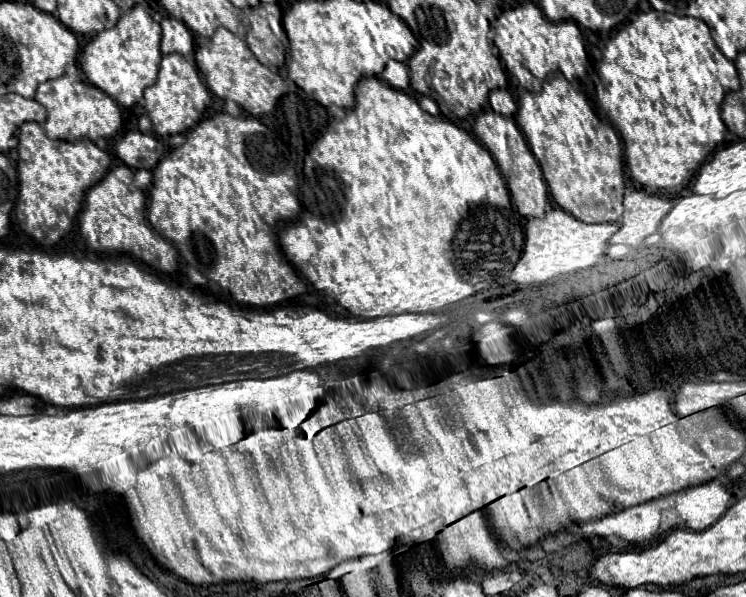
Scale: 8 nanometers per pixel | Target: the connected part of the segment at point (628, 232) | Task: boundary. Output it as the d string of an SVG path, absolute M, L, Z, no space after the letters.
M635 190L623 200L625 212L621 220L621 228L613 234L611 244L627 244L631 248L639 248L643 240L657 232L661 220L669 214L671 202L651 196L643 190Z

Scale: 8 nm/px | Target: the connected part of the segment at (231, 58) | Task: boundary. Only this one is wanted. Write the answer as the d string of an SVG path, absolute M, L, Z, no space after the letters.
M217 28L215 36L209 40L209 46L197 50L197 68L203 72L207 88L215 96L233 100L253 116L269 114L275 108L277 100L287 92L285 80L277 72L271 72L267 66L263 66L253 56L247 42L231 34L227 28Z

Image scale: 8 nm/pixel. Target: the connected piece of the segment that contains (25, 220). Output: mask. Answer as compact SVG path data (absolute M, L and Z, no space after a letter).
M25 122L19 128L19 200L15 216L19 228L35 238L43 246L55 246L73 226L77 212L81 210L85 192L95 186L109 170L111 158L97 148L91 140L61 142L49 140L43 126L37 122Z

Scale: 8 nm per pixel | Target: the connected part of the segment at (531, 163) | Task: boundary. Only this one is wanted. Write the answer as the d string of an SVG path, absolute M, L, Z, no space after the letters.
M481 112L477 116L475 128L473 128L475 136L479 138L479 142L491 152L491 156L495 158L503 178L507 180L509 192L511 192L511 200L515 202L517 210L521 216L537 216L537 218L544 218L546 207L548 205L548 190L541 174L541 166L535 160L533 152L527 146L527 140L523 138L519 126L505 118L499 116L497 112Z

